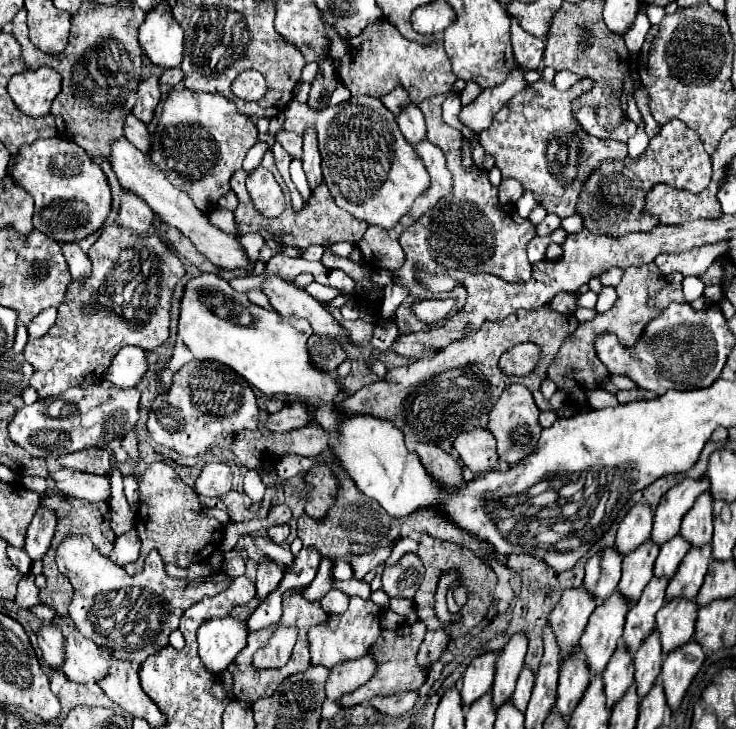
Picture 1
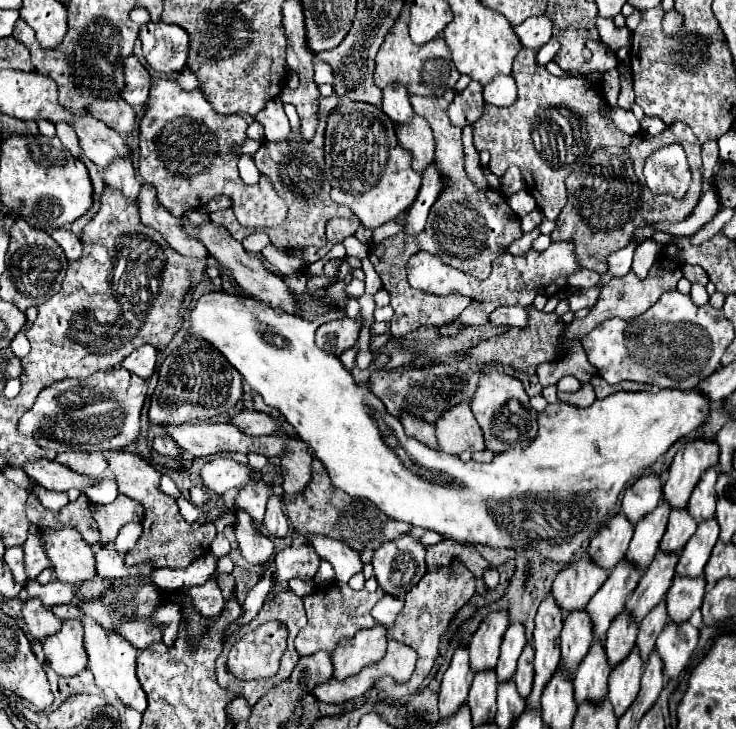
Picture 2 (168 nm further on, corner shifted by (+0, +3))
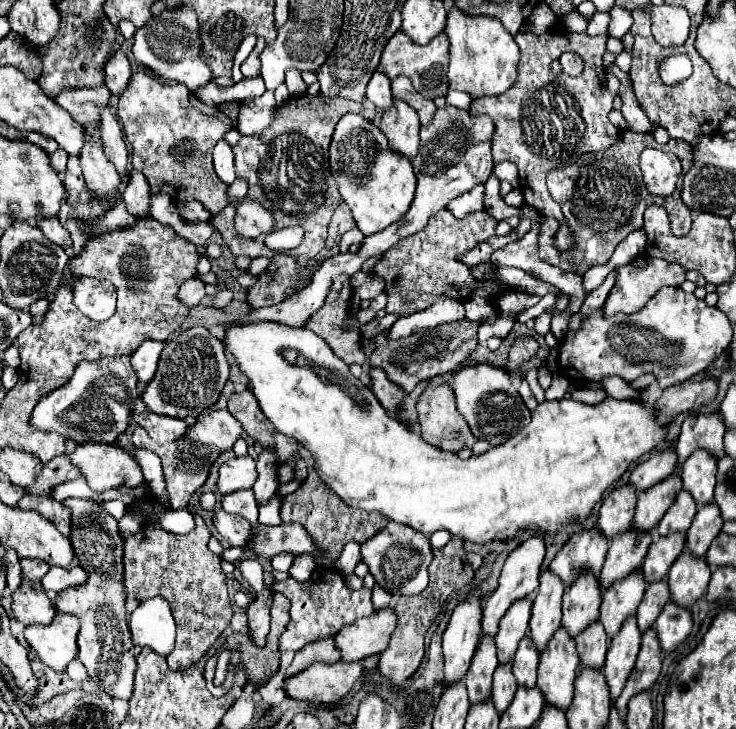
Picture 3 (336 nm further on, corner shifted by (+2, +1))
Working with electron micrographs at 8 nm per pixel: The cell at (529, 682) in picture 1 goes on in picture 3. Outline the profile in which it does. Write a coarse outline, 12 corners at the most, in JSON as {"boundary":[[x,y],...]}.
{"boundary":[[524,636],[512,662],[518,686],[536,686],[538,660]]}

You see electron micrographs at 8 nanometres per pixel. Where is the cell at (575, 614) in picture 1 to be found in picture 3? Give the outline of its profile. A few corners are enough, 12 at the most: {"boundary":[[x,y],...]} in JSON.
{"boundary":[[600,530],[572,534],[550,562],[566,586],[598,576],[608,540]]}

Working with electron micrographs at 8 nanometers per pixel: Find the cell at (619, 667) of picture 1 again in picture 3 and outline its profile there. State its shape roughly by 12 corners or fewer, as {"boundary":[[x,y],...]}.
{"boundary":[[640,572],[604,592],[600,622],[614,638],[646,592]]}

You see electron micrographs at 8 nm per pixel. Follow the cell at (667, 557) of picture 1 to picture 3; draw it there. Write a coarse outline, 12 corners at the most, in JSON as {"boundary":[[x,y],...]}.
{"boundary":[[680,492],[656,530],[660,536],[686,534],[696,502]]}

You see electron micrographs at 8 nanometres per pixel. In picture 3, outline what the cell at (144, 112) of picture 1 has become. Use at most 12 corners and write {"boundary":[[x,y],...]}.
{"boundary":[[126,54],[108,58],[106,86],[118,98],[128,88],[132,68]]}

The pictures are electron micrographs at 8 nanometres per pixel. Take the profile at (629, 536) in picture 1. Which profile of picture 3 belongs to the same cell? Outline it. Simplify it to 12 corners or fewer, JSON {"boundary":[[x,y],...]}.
{"boundary":[[674,448],[654,452],[632,470],[630,482],[644,492],[676,472]]}

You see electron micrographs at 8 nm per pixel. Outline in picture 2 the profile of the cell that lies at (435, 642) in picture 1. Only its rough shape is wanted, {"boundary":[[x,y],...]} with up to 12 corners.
{"boundary":[[462,562],[432,570],[408,594],[392,638],[418,654],[406,684],[384,676],[394,700],[414,694],[438,658],[440,636],[472,598]]}

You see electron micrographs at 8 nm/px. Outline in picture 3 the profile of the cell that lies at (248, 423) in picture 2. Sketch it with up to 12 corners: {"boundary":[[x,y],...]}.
{"boundary":[[228,410],[202,414],[188,438],[135,446],[161,458],[170,504],[186,508],[222,450],[244,434]]}

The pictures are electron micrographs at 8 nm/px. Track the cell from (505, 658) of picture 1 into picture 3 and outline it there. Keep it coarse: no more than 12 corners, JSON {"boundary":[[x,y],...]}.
{"boundary":[[532,598],[514,602],[494,638],[500,664],[510,664],[528,632]]}

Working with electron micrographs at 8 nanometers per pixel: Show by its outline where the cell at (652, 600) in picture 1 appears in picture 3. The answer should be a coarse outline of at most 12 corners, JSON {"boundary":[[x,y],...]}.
{"boundary":[[684,534],[658,538],[642,566],[648,584],[660,582],[682,552]]}

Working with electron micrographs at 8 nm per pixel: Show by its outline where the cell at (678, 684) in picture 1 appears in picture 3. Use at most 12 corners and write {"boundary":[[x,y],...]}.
{"boundary":[[674,602],[654,626],[660,646],[676,650],[690,636],[692,616]]}

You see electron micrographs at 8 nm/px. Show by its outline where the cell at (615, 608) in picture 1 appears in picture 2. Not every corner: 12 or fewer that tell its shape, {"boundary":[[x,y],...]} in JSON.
{"boundary":[[614,566],[586,610],[594,636],[606,638],[606,628],[624,610],[634,592],[640,568]]}

